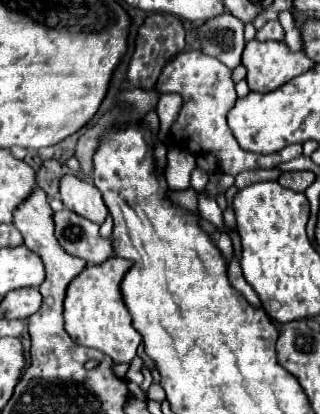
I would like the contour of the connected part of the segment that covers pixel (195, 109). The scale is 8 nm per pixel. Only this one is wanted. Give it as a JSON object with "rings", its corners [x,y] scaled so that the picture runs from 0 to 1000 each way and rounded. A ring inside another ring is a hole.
{"rings":[[[575,123],[538,138],[538,147],[525,147],[525,157],[513,162],[513,176],[500,176],[500,196],[488,196],[488,220],[500,229],[519,229],[519,225],[569,229],[569,263],[531,307],[531,321],[550,350],[569,350],[594,370],[675,374],[681,408],[713,423],[744,423],[769,408],[850,408],[906,379],[925,379],[925,374],[938,379],[944,374],[941,348],[903,350],[863,370],[838,370],[838,374],[775,370],[750,360],[744,341],[731,336],[706,297],[713,263],[725,263],[725,254],[738,249],[738,220],[731,220],[719,176],[725,171],[700,152],[625,123]]]}

